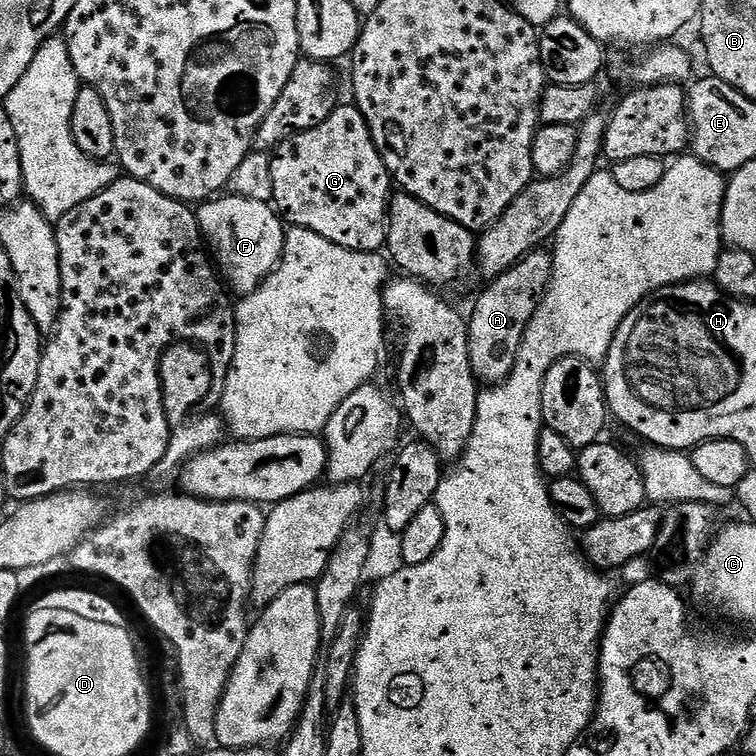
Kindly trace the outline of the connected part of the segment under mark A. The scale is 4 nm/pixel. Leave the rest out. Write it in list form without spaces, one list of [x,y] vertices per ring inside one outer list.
[[[548,250],[528,252],[517,264],[506,269],[501,276],[496,277],[487,285],[488,289],[476,300],[472,308],[472,316],[468,321],[468,345],[470,346],[470,362],[472,372],[480,382],[499,382],[514,370],[514,362],[518,358],[518,350],[522,346],[522,338],[526,334],[526,326],[530,318],[536,313],[548,283],[552,277],[552,253]]]

